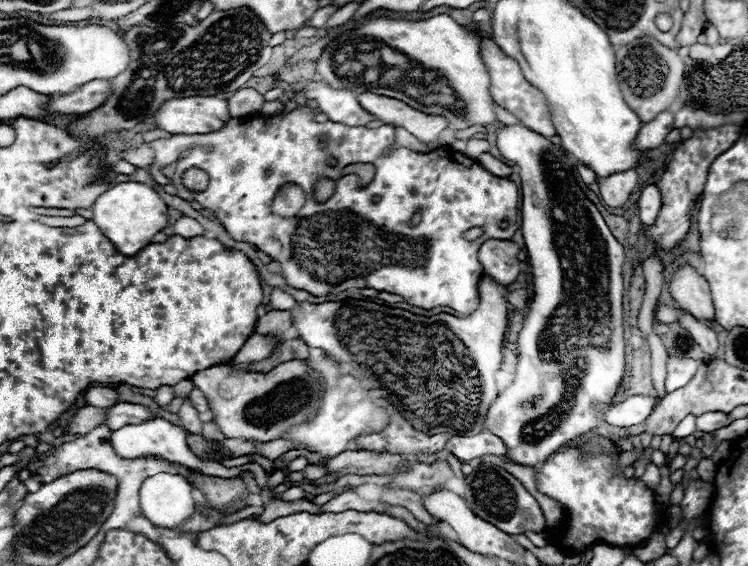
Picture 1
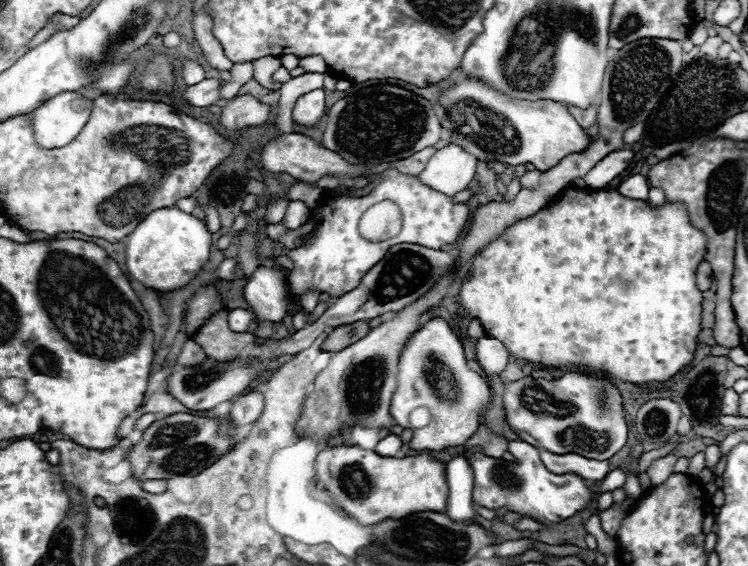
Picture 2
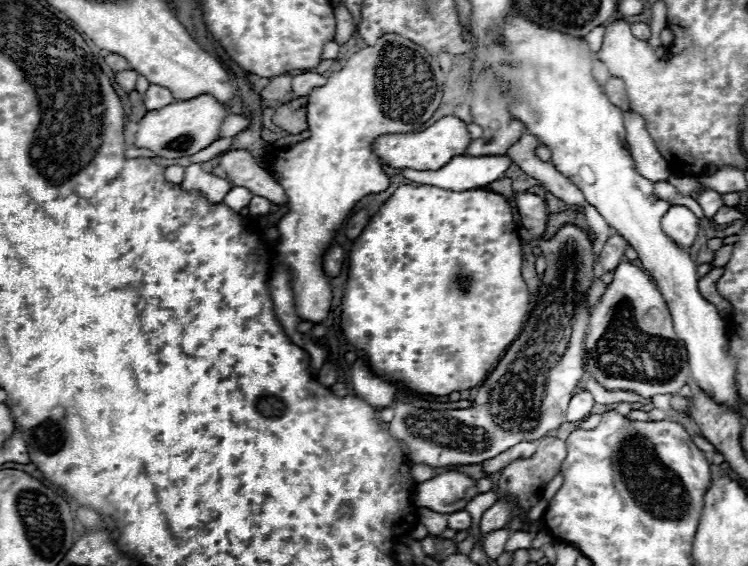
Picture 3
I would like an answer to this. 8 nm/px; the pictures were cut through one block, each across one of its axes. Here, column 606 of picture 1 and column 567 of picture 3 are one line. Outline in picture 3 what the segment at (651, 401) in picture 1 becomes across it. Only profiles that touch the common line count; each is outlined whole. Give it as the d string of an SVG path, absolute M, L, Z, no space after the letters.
M590 392L574 394L570 400L570 406L566 410L566 422L578 422L578 420L584 420L586 416L590 416L592 404L594 404L594 398Z

